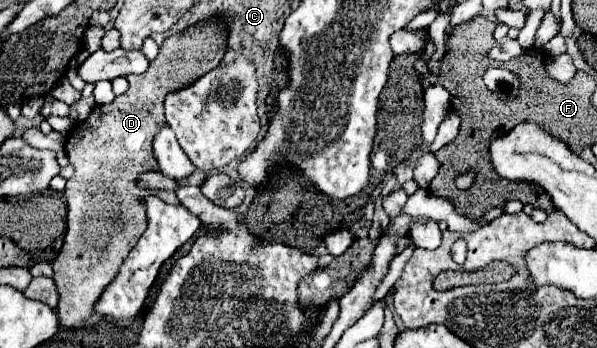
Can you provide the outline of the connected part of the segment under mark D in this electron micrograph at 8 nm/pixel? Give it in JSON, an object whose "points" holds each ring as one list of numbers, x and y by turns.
{"points":[[215,17,201,21,179,35,167,37,159,47,159,55,149,63,149,69,141,75,129,77,129,89,121,97,115,97,115,101,109,105,93,107,91,115,83,123,75,125,75,129,69,133,65,151,69,155,75,173,67,179,67,187,63,192,67,204,67,230,63,247,53,261,53,279,59,289,57,313,63,329,79,329,85,325,87,319,95,315,95,303,99,301,105,287,117,277,119,267,123,265,129,251,135,247,143,229,147,227,145,209,139,203,139,199,147,195,159,195,161,199,165,197,165,191,139,189,135,185,135,177,139,173,157,167,157,161,151,153,151,137,155,135,159,123,165,121,163,115,165,95,175,89,187,87,191,81,197,81,205,73,215,69,225,49,227,49,227,31]]}

